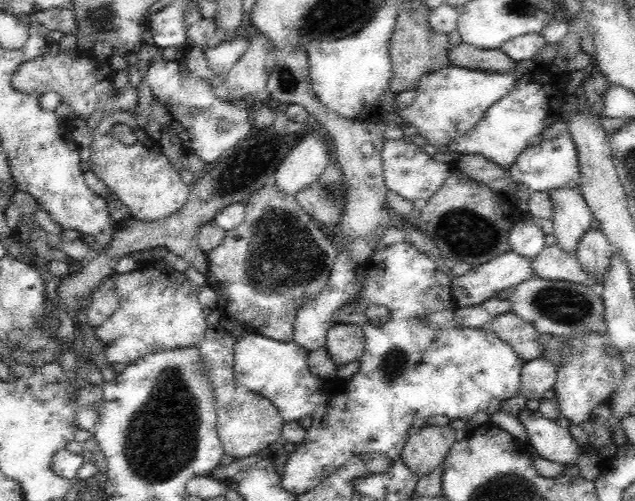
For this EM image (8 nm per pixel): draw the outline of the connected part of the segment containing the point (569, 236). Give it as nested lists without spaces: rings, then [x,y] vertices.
[[[558,188],[549,191],[553,209],[553,233],[563,251],[576,255],[583,236],[594,218],[578,188]]]

